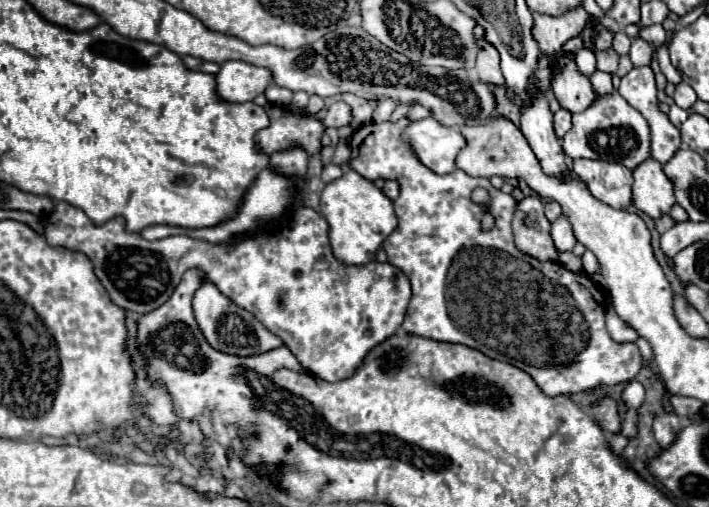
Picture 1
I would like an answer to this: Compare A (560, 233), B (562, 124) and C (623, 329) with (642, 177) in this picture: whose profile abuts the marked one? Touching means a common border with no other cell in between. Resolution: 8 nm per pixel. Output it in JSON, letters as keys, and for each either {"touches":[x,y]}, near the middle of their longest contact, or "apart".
{"A":"apart","B":"apart","C":"apart"}

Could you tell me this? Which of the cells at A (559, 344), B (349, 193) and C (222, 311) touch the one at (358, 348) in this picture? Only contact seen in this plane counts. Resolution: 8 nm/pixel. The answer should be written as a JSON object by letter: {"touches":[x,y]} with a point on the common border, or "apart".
{"A":{"touches":[411,289]},"B":{"touches":[332,249]},"C":{"touches":[246,310]}}

